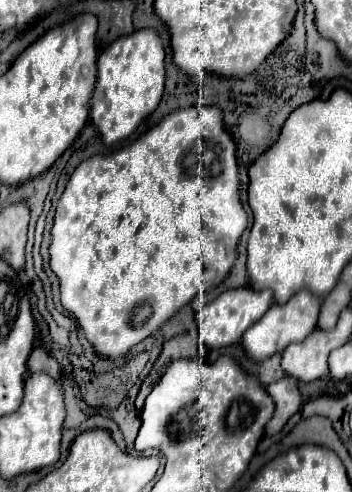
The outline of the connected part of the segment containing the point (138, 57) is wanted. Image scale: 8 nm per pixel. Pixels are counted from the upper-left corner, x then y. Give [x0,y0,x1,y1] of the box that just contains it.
[91,29,165,145]

